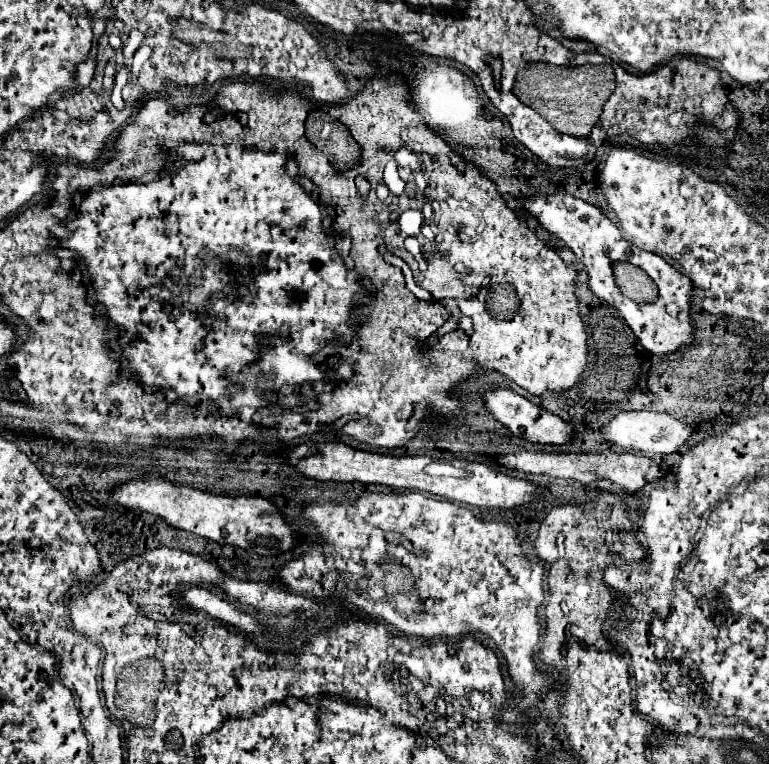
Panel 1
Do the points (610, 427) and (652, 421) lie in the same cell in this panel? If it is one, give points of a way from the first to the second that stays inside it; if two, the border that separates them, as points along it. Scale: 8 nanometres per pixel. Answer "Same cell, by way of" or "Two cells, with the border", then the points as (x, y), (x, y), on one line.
Same cell, by way of (631, 427)

